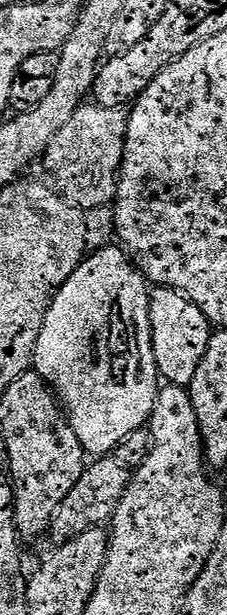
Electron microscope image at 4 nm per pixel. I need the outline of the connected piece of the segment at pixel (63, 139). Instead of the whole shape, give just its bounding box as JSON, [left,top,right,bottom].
[44,104,126,212]

